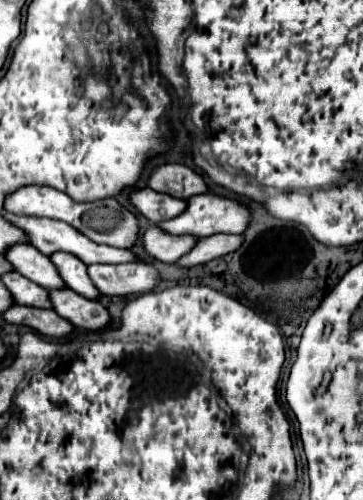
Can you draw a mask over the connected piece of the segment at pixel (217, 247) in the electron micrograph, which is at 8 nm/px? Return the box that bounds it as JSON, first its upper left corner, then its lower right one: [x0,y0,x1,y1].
[177,235,245,267]

